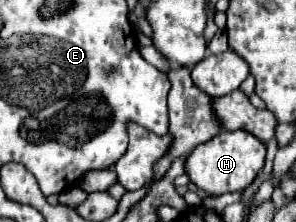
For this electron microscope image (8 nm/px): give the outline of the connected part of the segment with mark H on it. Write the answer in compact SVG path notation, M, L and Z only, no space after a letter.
M245 130L237 132L219 132L217 138L197 146L191 156L187 158L185 172L189 174L191 182L205 190L207 194L219 196L225 192L243 192L247 186L253 184L257 174L263 170L267 148L265 144Z

